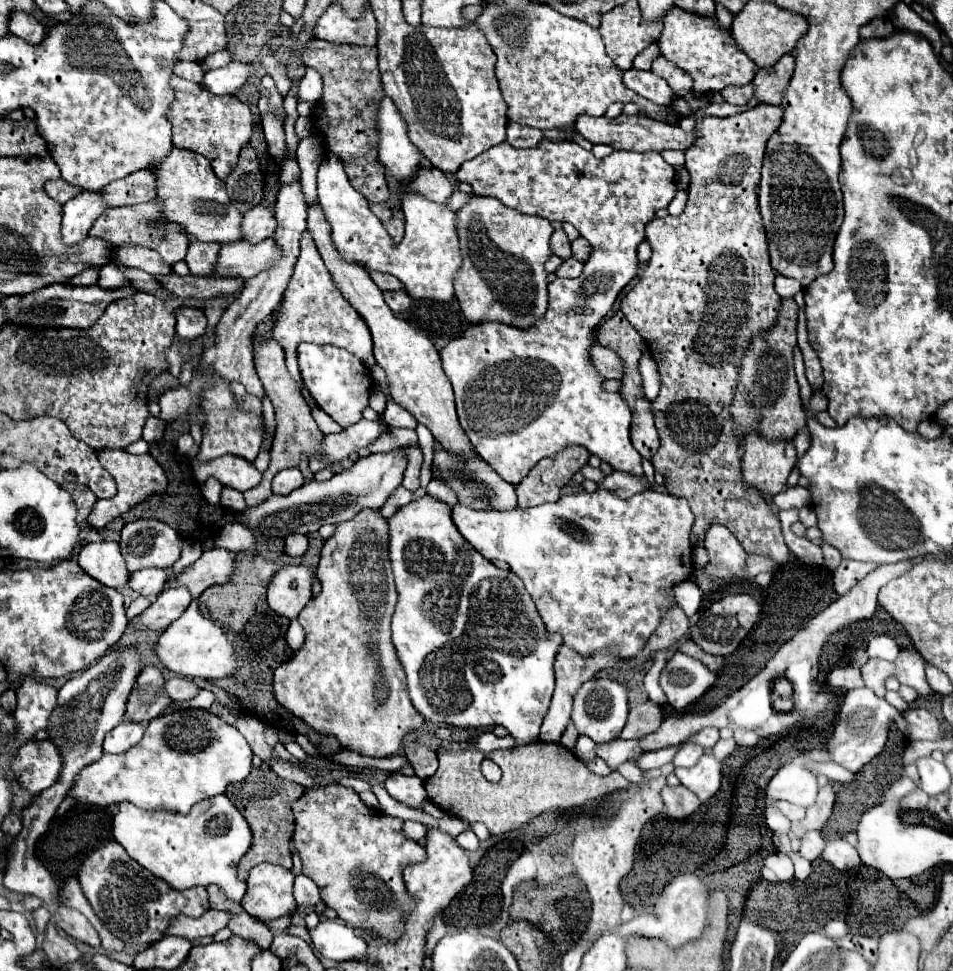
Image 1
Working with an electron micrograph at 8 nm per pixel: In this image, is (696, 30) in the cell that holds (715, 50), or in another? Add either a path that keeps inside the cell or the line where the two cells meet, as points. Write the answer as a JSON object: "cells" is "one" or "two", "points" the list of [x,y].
{"cells":"one","points":[[707,36]]}

